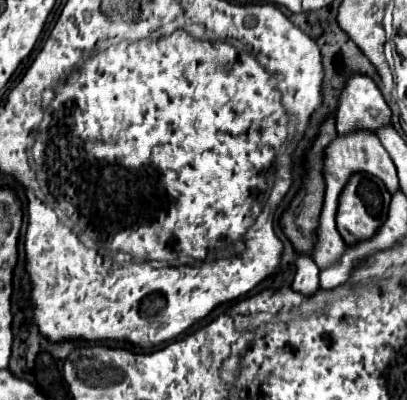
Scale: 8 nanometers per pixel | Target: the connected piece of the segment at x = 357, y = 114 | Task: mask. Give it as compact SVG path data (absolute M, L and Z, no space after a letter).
M352 75L344 83L340 97L338 97L338 111L336 111L336 129L338 133L348 133L352 129L372 129L386 125L390 121L390 107L384 103L384 97L376 83L366 75Z

